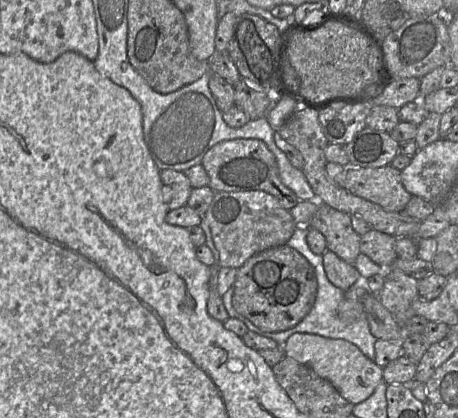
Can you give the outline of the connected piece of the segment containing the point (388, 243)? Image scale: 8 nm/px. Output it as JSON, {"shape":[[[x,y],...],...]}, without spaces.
{"shape":[[[372,229],[361,236],[360,251],[371,258],[376,264],[382,267],[391,267],[398,258],[396,241],[396,237]]]}

